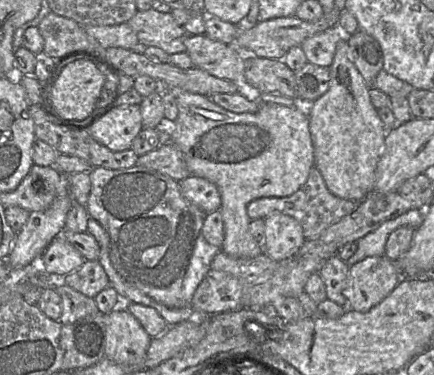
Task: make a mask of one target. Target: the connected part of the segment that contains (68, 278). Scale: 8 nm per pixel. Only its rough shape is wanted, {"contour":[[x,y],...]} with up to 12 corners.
{"contour":[[98,260],[60,281],[91,298],[110,285]]}

